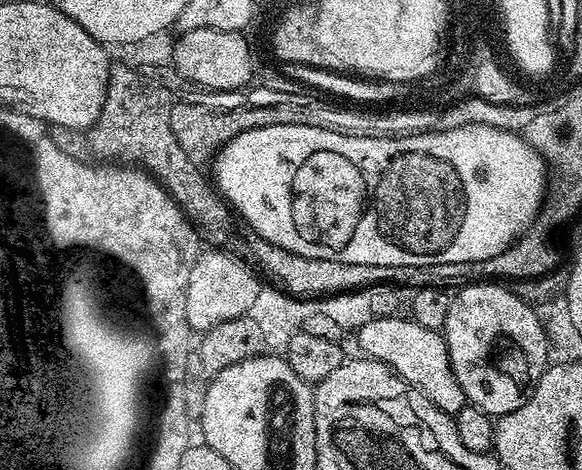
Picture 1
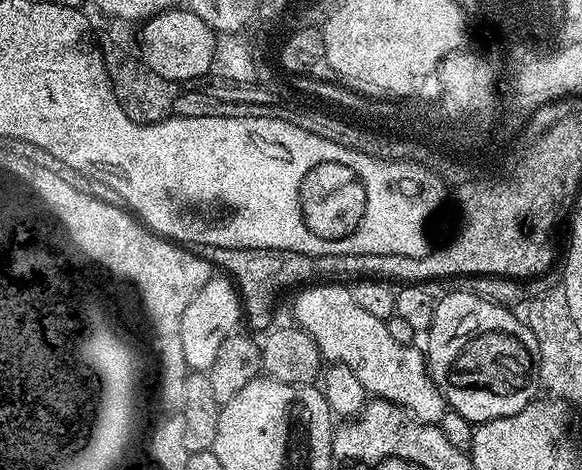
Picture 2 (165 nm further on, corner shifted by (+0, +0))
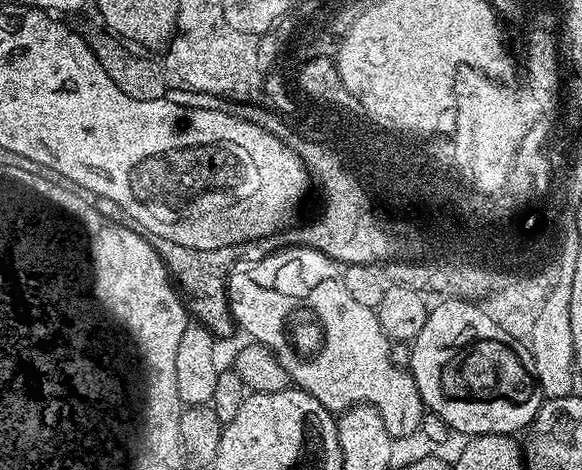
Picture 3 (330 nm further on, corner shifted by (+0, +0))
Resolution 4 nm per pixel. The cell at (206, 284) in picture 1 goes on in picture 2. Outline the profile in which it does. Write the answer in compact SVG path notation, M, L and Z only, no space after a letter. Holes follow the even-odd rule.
M223 274L213 275L212 279L206 282L206 286L202 286L194 294L194 298L190 298L190 306L186 306L186 311L182 314L182 358L186 358L188 369L207 373L208 368L214 366L214 357L217 356L222 342L237 331L236 323L241 323L241 320L242 305L235 284Z

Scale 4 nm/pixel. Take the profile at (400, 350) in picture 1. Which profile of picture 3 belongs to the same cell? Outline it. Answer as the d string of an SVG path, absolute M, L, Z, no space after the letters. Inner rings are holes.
M286 248L273 251L271 254L273 256L268 256L257 264L248 264L245 268L237 267L228 273L228 305L232 311L232 317L236 319L237 329L241 333L245 332L248 335L245 337L249 341L261 344L263 348L269 348L278 358L278 362L282 362L289 381L306 394L318 398L318 402L322 402L322 406L326 406L329 412L339 414L347 408L353 408L356 404L369 404L374 406L374 410L378 410L378 414L382 414L382 422L386 422L386 430L393 438L419 433L420 423L426 411L424 403L418 394L418 386L414 382L411 371L408 368L399 368L390 360L390 341L378 322L375 308L362 306L346 291L341 269L336 261L326 258L326 254L309 248Z

